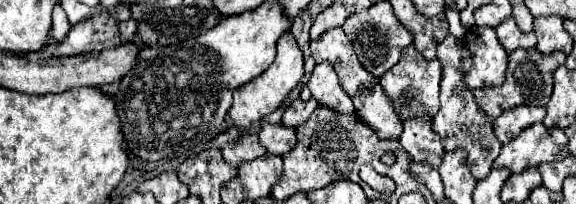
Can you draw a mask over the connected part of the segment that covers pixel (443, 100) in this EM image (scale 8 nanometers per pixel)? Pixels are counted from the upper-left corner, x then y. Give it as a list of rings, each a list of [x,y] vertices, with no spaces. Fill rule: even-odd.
[[[448,34],[440,42],[436,58],[442,64],[442,82],[440,82],[440,104],[442,106],[438,114],[432,118],[432,130],[440,136],[444,150],[456,150],[456,148],[466,150],[472,174],[476,176],[476,180],[482,180],[488,176],[492,162],[500,154],[502,144],[492,132],[492,118],[488,118],[474,102],[474,96],[468,90],[464,90],[464,74],[466,74],[466,68],[472,66],[468,46],[464,40],[458,40],[452,34]]]

